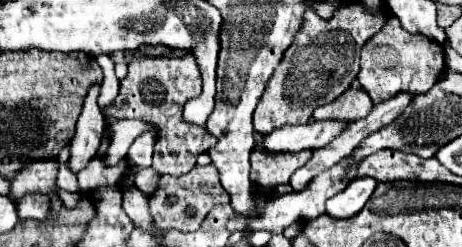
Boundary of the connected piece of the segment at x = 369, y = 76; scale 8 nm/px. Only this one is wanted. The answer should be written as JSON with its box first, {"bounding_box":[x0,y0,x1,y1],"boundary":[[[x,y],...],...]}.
{"bounding_box":[357,16,445,102],"boundary":[[[393,16],[381,32],[377,32],[369,42],[365,42],[361,50],[361,70],[357,74],[359,84],[369,92],[373,102],[385,102],[399,94],[401,90],[409,90],[415,94],[423,94],[433,88],[433,84],[445,72],[445,52],[443,46],[433,42],[423,34],[411,34],[401,28],[401,22]]]}

